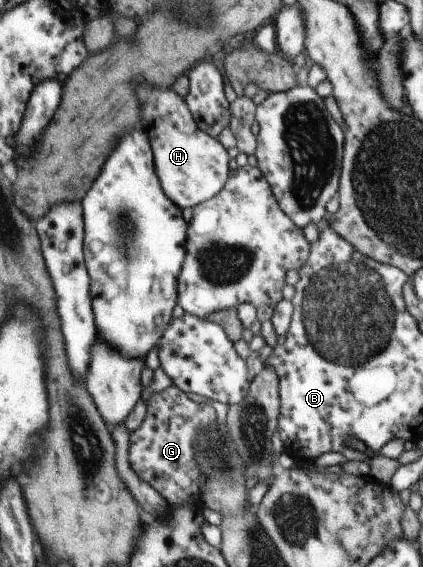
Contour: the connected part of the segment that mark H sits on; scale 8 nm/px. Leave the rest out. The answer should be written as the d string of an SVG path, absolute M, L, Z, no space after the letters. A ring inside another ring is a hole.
M140 85L136 89L136 97L138 97L140 105L144 105L144 119L150 119L144 127L144 131L150 137L156 175L167 197L183 210L185 207L192 208L216 195L224 185L229 172L229 158L224 147L216 138L210 137L198 127L192 115L190 115L185 101L180 97L176 97L172 91L162 91L160 93L158 89L150 89L146 85Z

